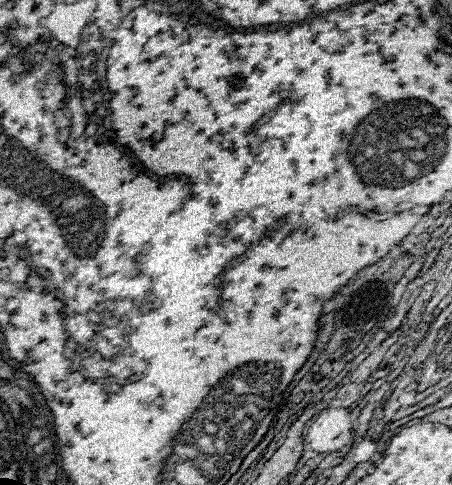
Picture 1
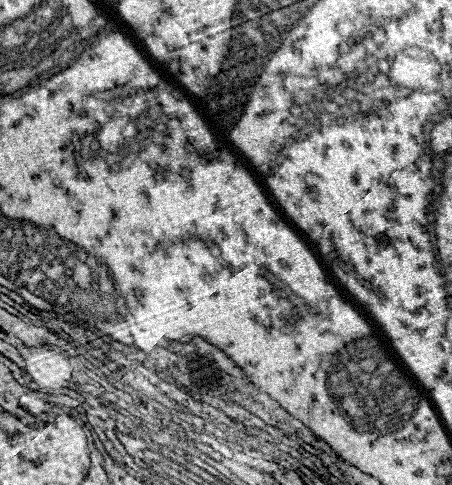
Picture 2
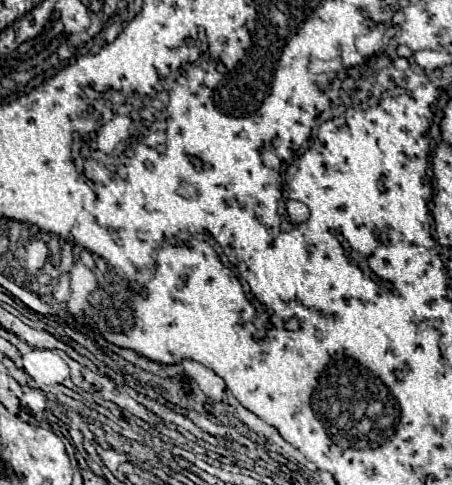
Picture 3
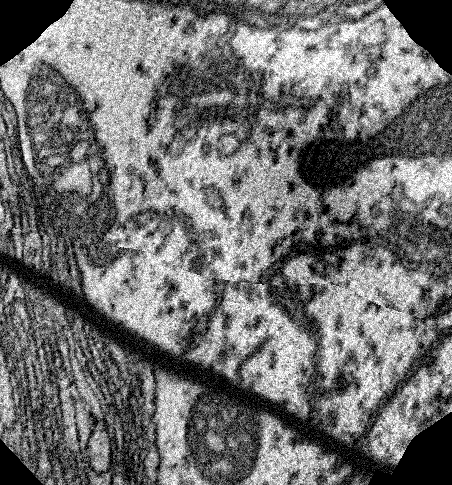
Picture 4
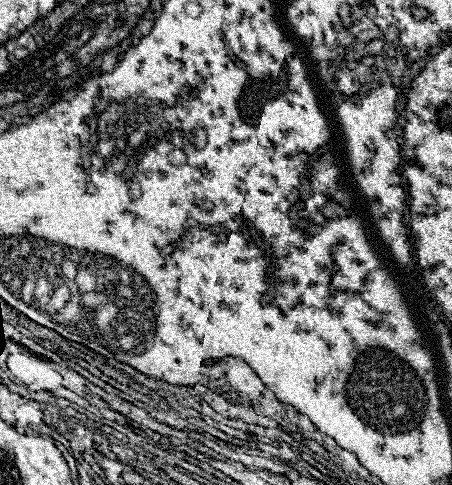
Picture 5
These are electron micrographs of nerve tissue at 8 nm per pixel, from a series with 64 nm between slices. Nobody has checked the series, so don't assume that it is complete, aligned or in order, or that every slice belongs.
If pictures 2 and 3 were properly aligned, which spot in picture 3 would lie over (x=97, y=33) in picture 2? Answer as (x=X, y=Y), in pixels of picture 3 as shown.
(x=90, y=39)

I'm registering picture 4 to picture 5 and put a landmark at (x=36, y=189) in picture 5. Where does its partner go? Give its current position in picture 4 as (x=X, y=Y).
(x=114, y=68)

